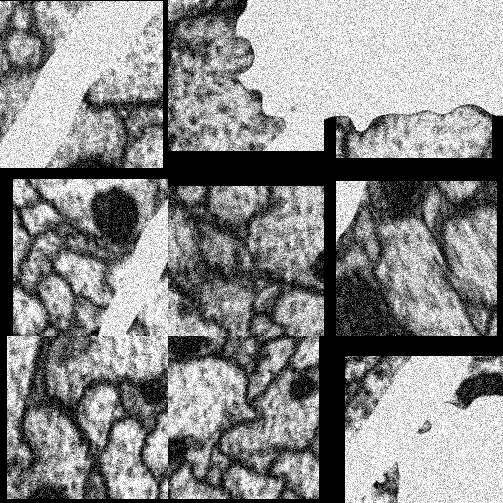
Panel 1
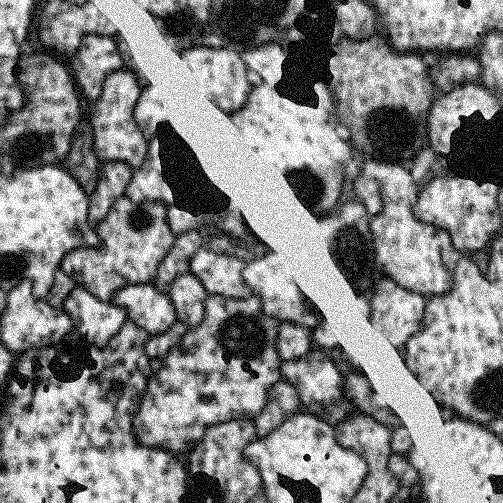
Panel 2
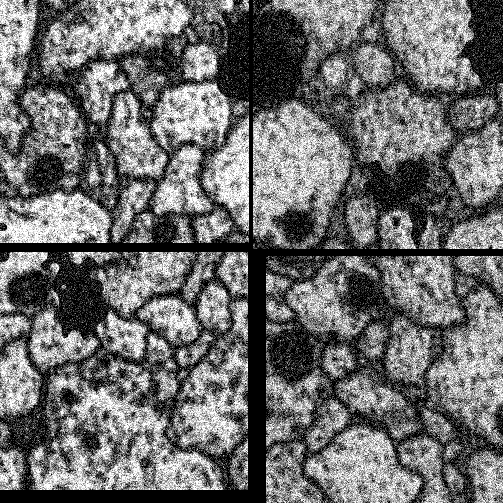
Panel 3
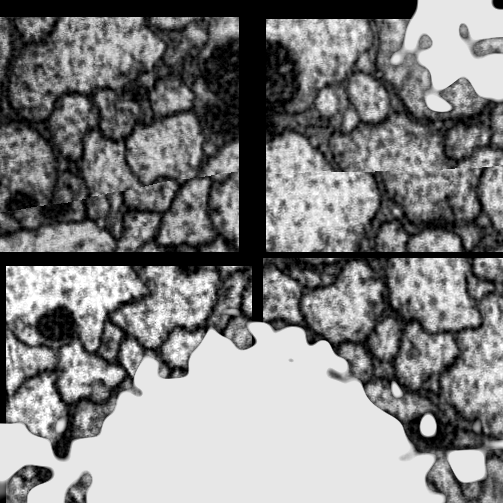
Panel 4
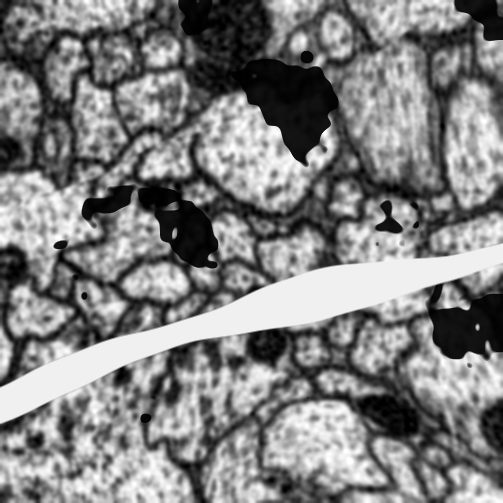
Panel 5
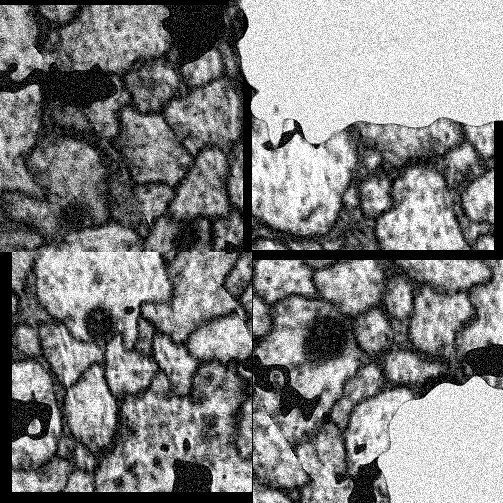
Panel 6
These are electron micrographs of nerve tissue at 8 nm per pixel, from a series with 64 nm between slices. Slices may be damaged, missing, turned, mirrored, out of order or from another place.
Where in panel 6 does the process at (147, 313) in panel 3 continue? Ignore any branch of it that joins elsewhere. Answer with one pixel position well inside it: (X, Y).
(229, 339)

